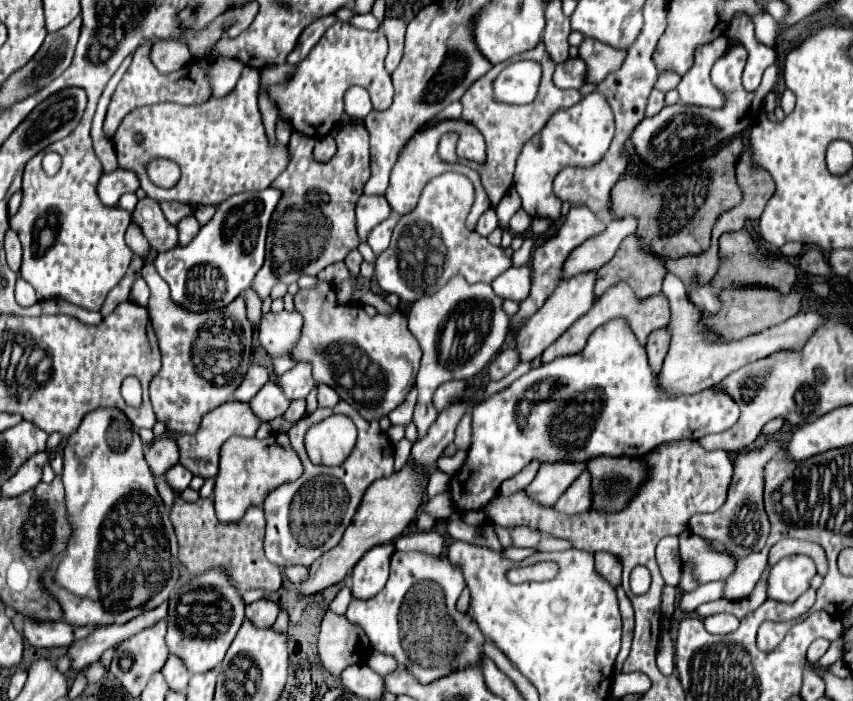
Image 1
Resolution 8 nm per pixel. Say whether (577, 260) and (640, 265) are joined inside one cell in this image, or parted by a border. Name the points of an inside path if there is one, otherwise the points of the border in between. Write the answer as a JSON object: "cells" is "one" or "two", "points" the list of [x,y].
{"cells":"two","points":[[596,271],[600,271],[602,267],[605,267],[611,261],[611,258],[613,258],[615,252],[617,252],[627,236],[634,235]]}

